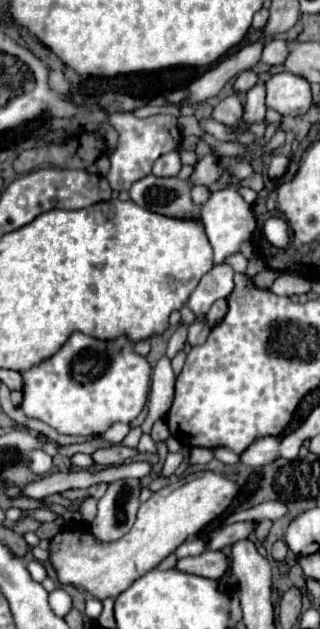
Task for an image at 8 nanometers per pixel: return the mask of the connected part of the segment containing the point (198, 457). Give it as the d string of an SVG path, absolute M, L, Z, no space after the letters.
M195 447L191 448L189 464L206 464L214 458L214 451L210 448Z

